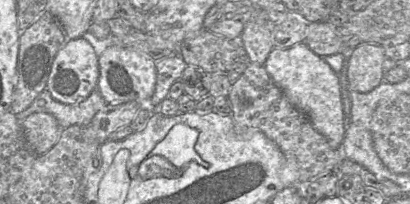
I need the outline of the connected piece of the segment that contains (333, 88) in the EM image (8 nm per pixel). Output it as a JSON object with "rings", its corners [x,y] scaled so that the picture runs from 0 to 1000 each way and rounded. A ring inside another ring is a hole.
{"rings":[[[739,206],[702,235],[668,230],[641,324],[702,495],[749,569],[763,623],[810,721],[832,725],[844,627],[829,407],[822,363],[790,289]]]}

